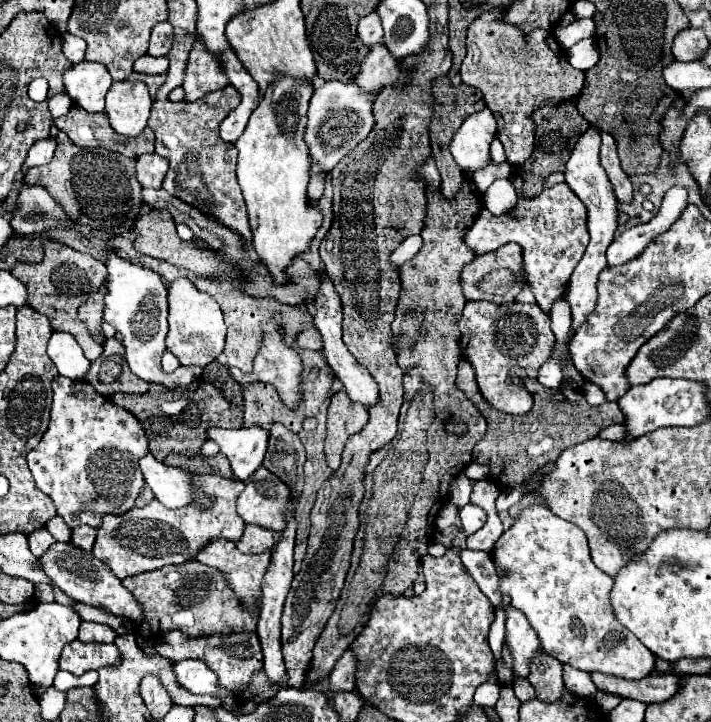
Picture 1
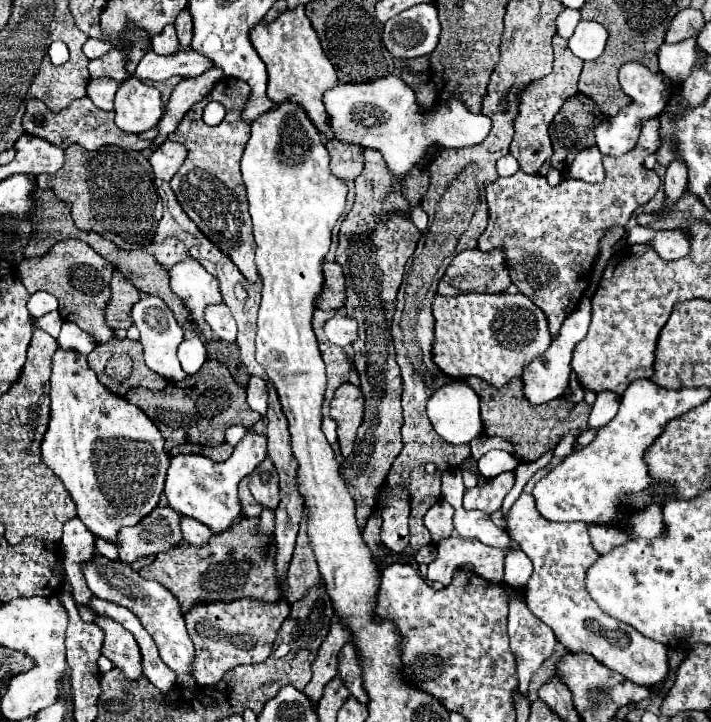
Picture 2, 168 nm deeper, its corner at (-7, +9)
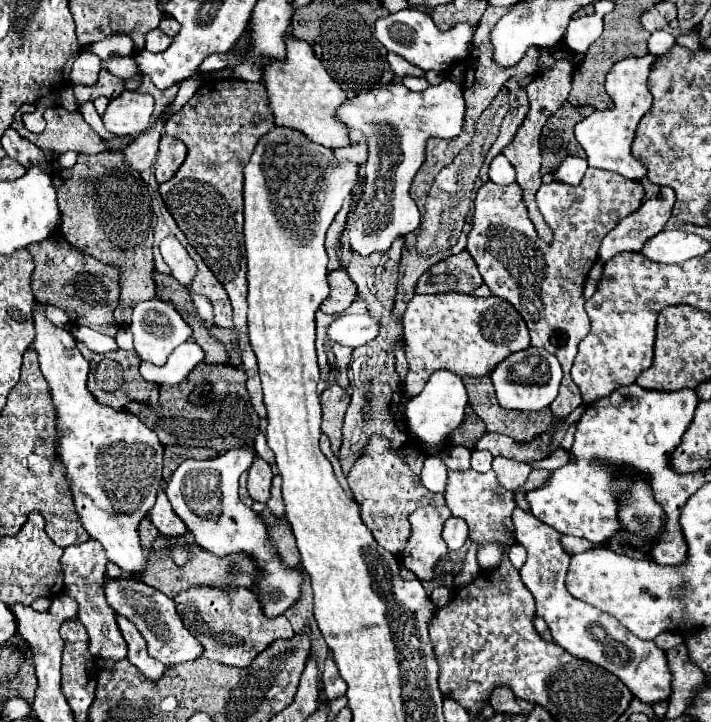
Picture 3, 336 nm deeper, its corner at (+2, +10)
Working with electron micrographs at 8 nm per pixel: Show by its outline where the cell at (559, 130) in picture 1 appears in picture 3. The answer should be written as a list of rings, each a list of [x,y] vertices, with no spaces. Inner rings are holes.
[[[568,101],[546,121],[540,137],[542,173],[554,173],[568,155],[584,157],[584,149],[574,137],[574,127],[594,109],[590,105],[574,107]]]

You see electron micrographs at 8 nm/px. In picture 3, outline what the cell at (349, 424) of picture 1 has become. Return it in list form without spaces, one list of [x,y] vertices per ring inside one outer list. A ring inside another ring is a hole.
[[[332,385],[322,391],[320,403],[322,403],[322,433],[328,435],[332,451],[338,453],[342,445],[342,423],[350,403],[350,395],[346,389]]]

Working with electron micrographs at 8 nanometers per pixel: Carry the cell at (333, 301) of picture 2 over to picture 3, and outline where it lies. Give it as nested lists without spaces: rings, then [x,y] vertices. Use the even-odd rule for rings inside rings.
[[[344,269],[332,271],[328,275],[328,285],[330,285],[330,297],[320,305],[320,311],[328,315],[344,313],[356,299],[356,285],[352,283],[352,279],[348,279],[348,273]]]

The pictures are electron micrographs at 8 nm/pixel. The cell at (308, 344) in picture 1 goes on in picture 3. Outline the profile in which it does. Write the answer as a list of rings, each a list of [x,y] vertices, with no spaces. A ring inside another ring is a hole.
[[[340,315],[328,327],[328,337],[340,345],[360,347],[376,339],[380,331],[380,321],[370,315]]]

